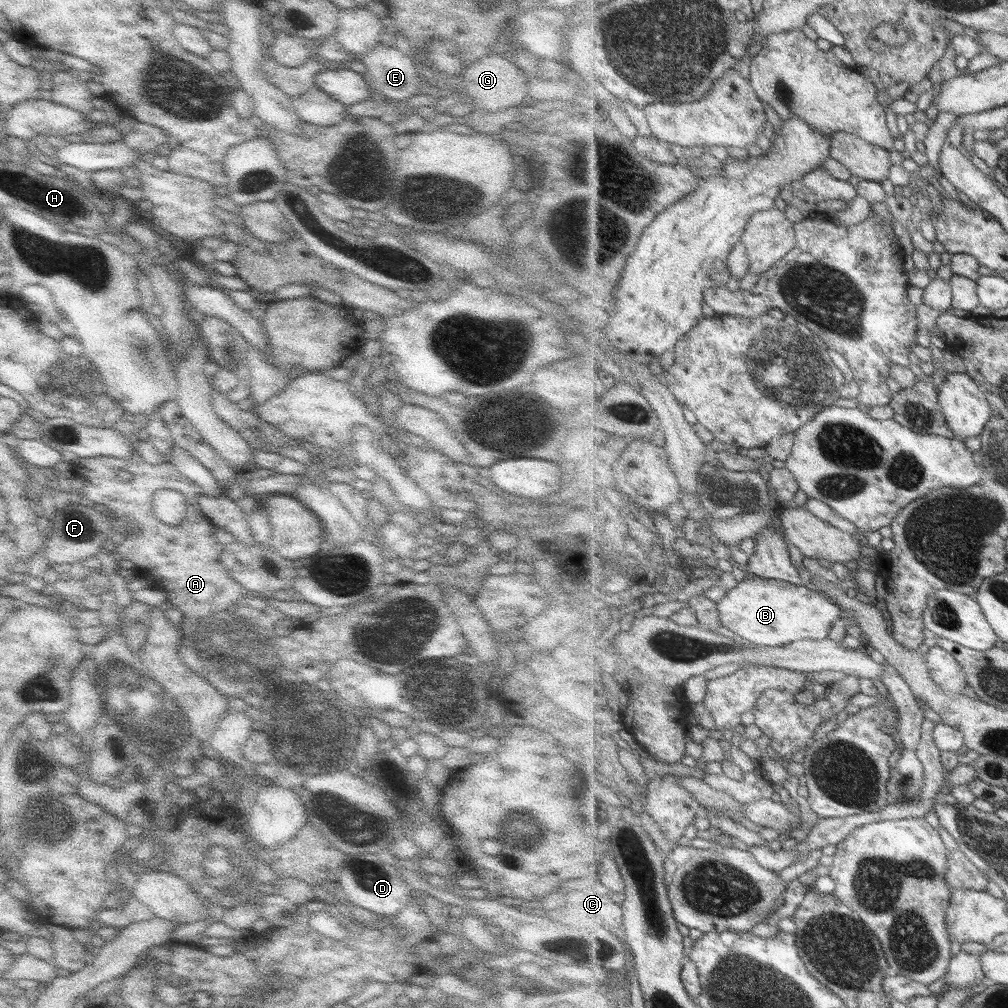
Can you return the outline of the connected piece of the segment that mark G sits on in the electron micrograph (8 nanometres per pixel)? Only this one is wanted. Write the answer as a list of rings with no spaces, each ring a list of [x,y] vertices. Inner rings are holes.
[[[490,54],[490,56],[484,56],[473,62],[464,69],[463,79],[466,83],[468,98],[474,100],[480,108],[486,108],[490,112],[498,112],[498,110],[504,110],[510,106],[518,107],[529,94],[530,78],[526,76],[526,72],[520,70],[516,62],[512,62],[500,54]]]

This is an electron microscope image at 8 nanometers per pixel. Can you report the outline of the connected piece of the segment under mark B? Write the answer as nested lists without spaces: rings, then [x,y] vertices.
[[[754,575],[739,582],[733,589],[727,590],[726,596],[717,602],[719,618],[724,631],[739,637],[745,642],[762,647],[782,647],[804,639],[823,640],[838,620],[846,618],[846,612],[836,601],[827,597],[820,590],[812,591],[804,585],[770,580]]]

